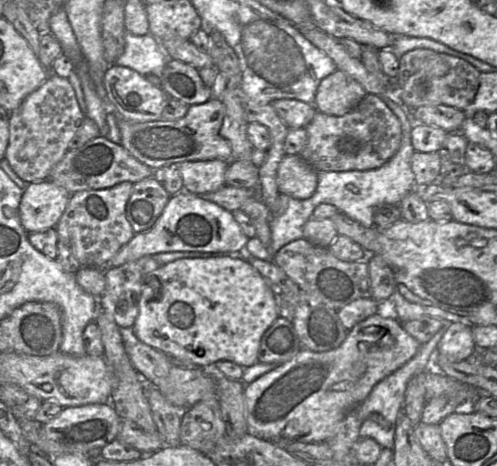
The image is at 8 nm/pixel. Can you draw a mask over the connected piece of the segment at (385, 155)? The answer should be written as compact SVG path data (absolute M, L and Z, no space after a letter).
M366 96L350 112L332 116L316 111L305 127L307 141L299 156L316 171L372 170L381 167L400 147L401 124L381 96Z

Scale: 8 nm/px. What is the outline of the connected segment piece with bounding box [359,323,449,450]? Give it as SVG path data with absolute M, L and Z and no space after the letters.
M446 323L427 343L421 344L417 353L408 362L373 387L366 399L361 403L361 410L364 412L365 420L359 430L360 439L373 438L382 448L393 450L397 418L404 404L408 382L414 375L428 370L432 366L432 361L438 352L438 344L446 332L448 324Z

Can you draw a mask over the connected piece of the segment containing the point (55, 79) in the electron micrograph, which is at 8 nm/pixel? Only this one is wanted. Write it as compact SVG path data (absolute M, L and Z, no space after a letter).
M49 71L46 81L10 113L9 142L4 159L27 184L49 180L51 170L69 150L69 142L85 117L68 79Z

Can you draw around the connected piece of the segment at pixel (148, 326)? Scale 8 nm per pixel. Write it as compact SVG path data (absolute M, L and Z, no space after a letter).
M228 256L182 258L160 266L143 280L139 314L130 331L135 339L184 361L174 361L184 367L205 367L220 360L248 367L259 362L261 338L278 317L272 290L247 260Z

